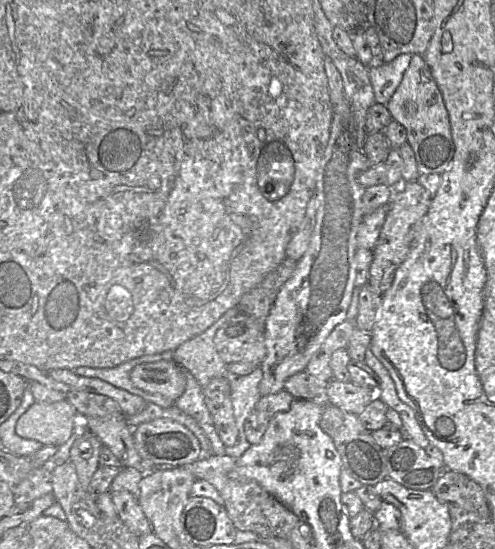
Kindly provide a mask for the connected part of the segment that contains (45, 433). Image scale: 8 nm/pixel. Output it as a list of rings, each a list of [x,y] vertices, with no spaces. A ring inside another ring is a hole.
[[[66,399],[55,403],[34,403],[21,415],[16,433],[43,446],[60,447],[80,425],[80,416]]]

